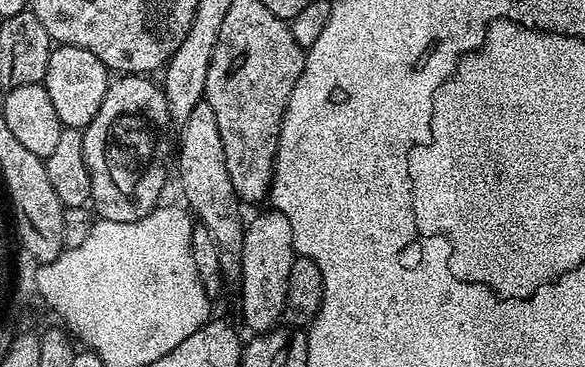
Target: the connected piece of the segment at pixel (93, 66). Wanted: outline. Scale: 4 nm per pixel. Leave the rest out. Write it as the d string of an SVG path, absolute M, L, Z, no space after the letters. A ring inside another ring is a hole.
M55 44L50 51L45 86L48 99L52 99L52 107L56 115L60 115L60 123L68 129L85 131L88 123L96 119L96 111L100 111L100 103L104 103L104 95L112 80L111 70L107 69L92 51L84 51L84 47Z

